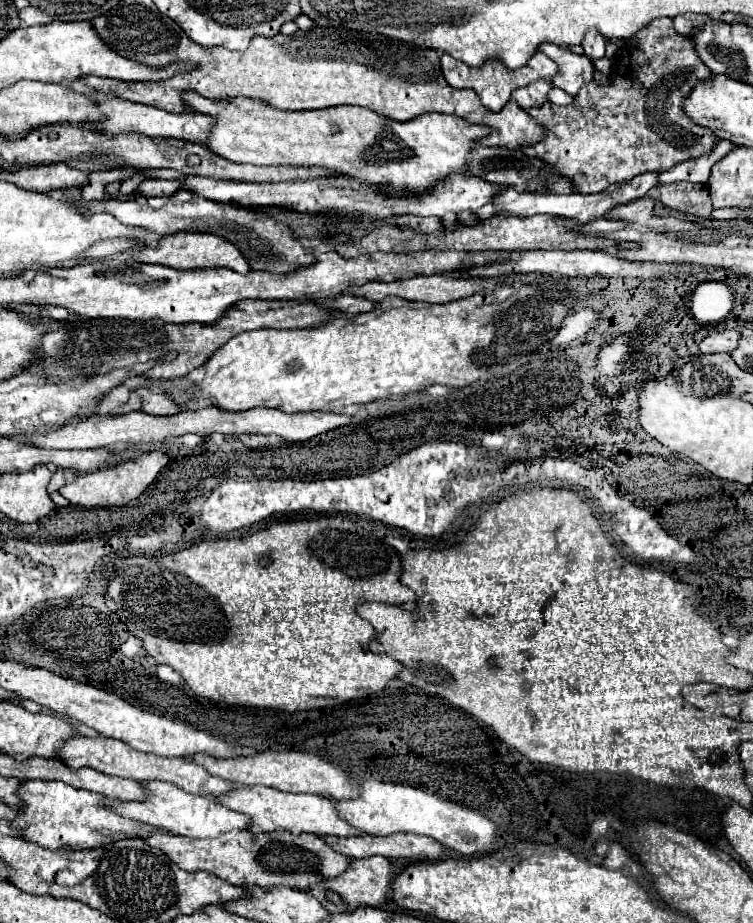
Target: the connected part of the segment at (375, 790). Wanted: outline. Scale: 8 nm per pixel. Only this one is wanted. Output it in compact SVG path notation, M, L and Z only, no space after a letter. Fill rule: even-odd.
M362 781L362 797L350 803L336 803L340 815L354 827L370 835L392 835L392 833L416 833L440 841L462 855L486 855L496 849L498 829L496 823L472 809L444 801L416 787L392 785L380 781Z

